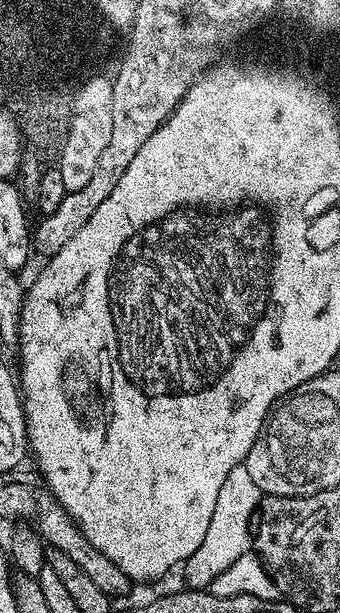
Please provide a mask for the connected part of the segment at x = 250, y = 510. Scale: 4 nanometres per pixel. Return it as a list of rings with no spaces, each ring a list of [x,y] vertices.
[[[243,465],[230,469],[226,473],[226,481],[218,492],[218,502],[214,505],[214,513],[210,515],[210,529],[206,529],[206,537],[202,545],[190,553],[188,560],[182,564],[184,579],[189,588],[211,588],[214,577],[218,573],[226,573],[238,557],[249,554],[254,547],[254,539],[250,532],[254,527],[254,516],[257,514],[262,492],[250,478],[250,473]]]

